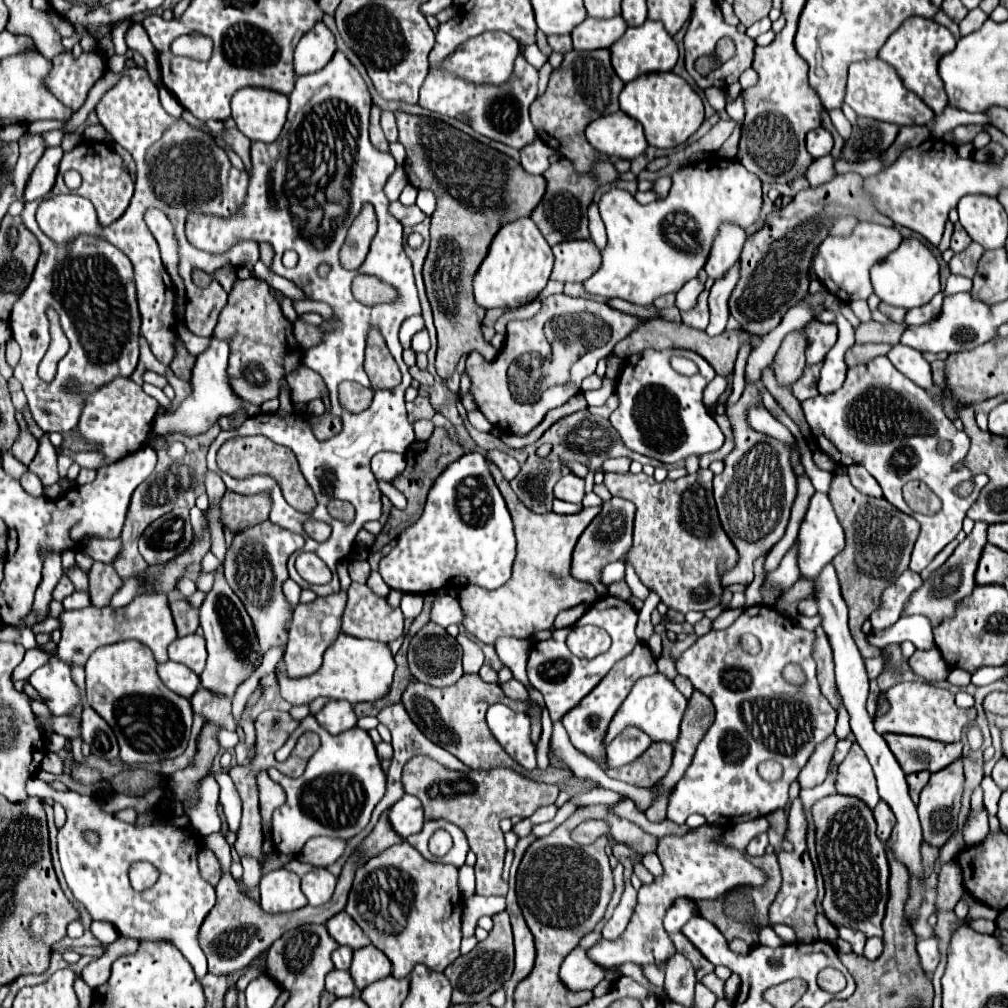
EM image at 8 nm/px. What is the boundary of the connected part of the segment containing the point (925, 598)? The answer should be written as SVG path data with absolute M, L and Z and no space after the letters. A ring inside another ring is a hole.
M975 522L975 528L971 534L967 534L967 538L955 548L955 552L947 558L947 562L937 568L935 572L931 572L931 576L927 580L923 580L923 586L917 588L905 608L901 616L911 616L911 614L921 614L927 616L931 626L941 624L947 618L953 618L955 614L955 606L957 602L961 602L965 596L969 596L975 588L975 570L977 570L977 560L981 556L981 548L987 542L987 524L985 522Z

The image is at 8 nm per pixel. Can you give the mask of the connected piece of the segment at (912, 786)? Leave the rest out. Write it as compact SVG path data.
M915 772L915 774L909 774L907 776L907 784L909 784L909 794L911 794L911 798L913 798L913 802L917 804L917 800L919 800L919 792L923 790L923 786L927 784L927 780L929 780L929 772Z

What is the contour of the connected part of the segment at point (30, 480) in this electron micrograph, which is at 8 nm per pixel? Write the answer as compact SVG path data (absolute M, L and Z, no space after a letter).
M27 472L23 478L21 478L21 486L35 498L41 498L43 496L43 484L41 480L33 474L33 472Z

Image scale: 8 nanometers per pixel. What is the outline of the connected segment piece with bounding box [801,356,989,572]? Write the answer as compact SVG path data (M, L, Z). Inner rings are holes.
M877 356L867 364L859 364L847 372L845 384L829 394L815 396L801 402L805 418L813 430L817 446L825 452L835 464L851 466L861 464L883 488L885 500L891 502L905 514L911 514L919 526L919 538L911 554L911 570L921 572L955 536L961 532L961 524L967 508L977 500L981 488L989 482L987 474L973 476L967 468L955 472L953 464L961 462L969 450L969 436L959 432L953 422L943 414L943 408L933 398L933 392L923 390L907 376L903 376L887 356ZM881 390L881 398L877 396ZM949 440L953 450L943 456L937 452L937 442ZM975 478L975 490L967 498L953 494L953 486L963 480ZM909 480L925 482L935 494L939 494L943 508L935 516L915 514L903 500L901 488Z

